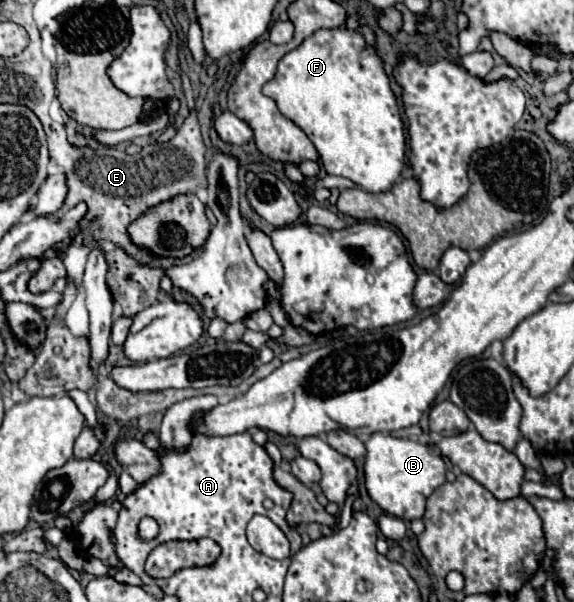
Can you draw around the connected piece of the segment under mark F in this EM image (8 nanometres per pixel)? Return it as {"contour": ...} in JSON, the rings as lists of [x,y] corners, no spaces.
{"contour":[[[348,28],[314,32],[278,62],[278,72],[264,86],[264,94],[274,98],[280,112],[306,132],[328,174],[344,176],[372,194],[388,192],[394,186],[404,166],[404,126],[382,62],[374,48],[364,46],[364,38],[360,34]]]}

